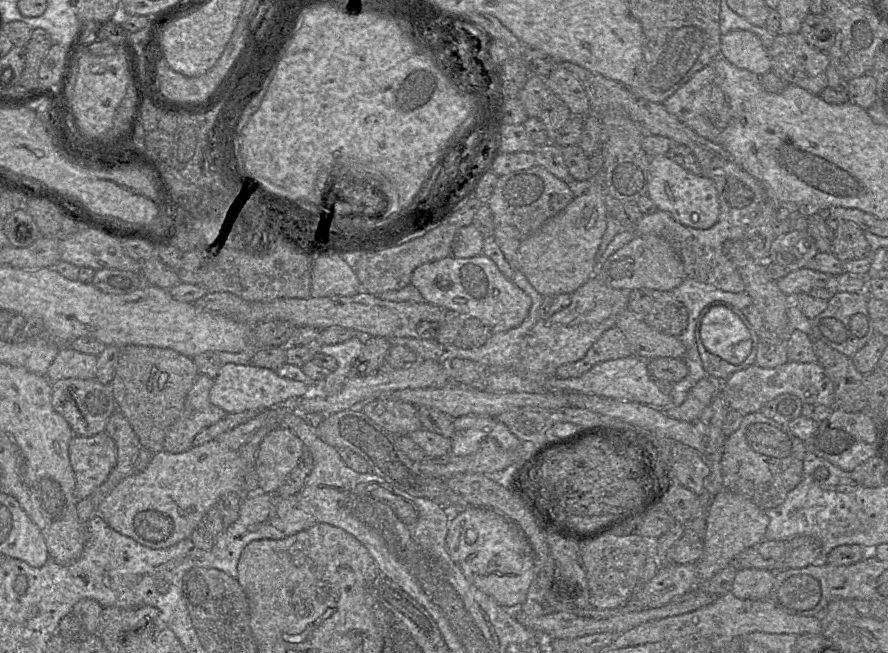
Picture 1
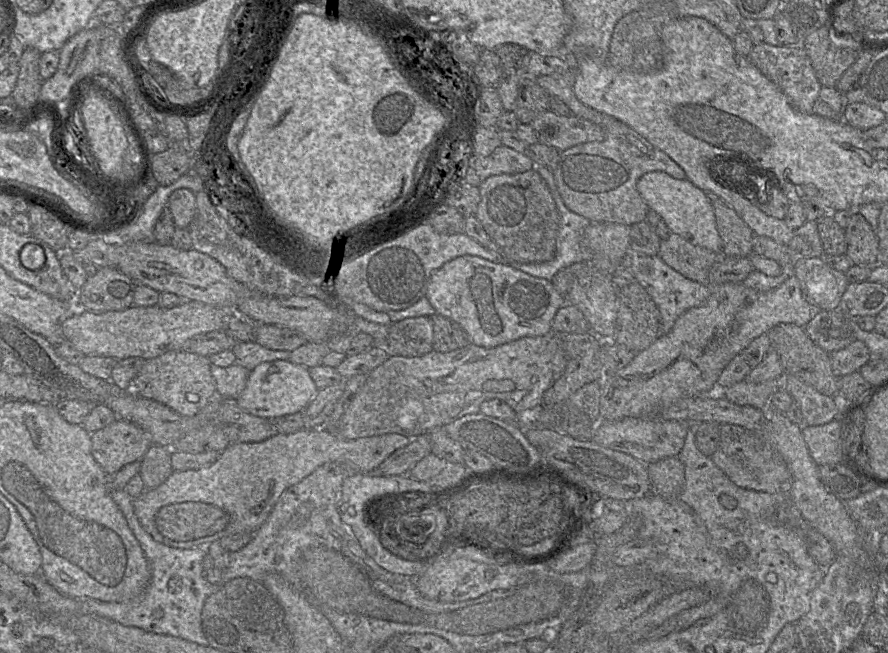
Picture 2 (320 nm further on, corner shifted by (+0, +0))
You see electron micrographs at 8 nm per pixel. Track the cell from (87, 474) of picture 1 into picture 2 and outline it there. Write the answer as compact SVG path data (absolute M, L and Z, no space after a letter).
M121 418L91 434L92 455L110 477L126 465L140 461L152 445L149 433Z

